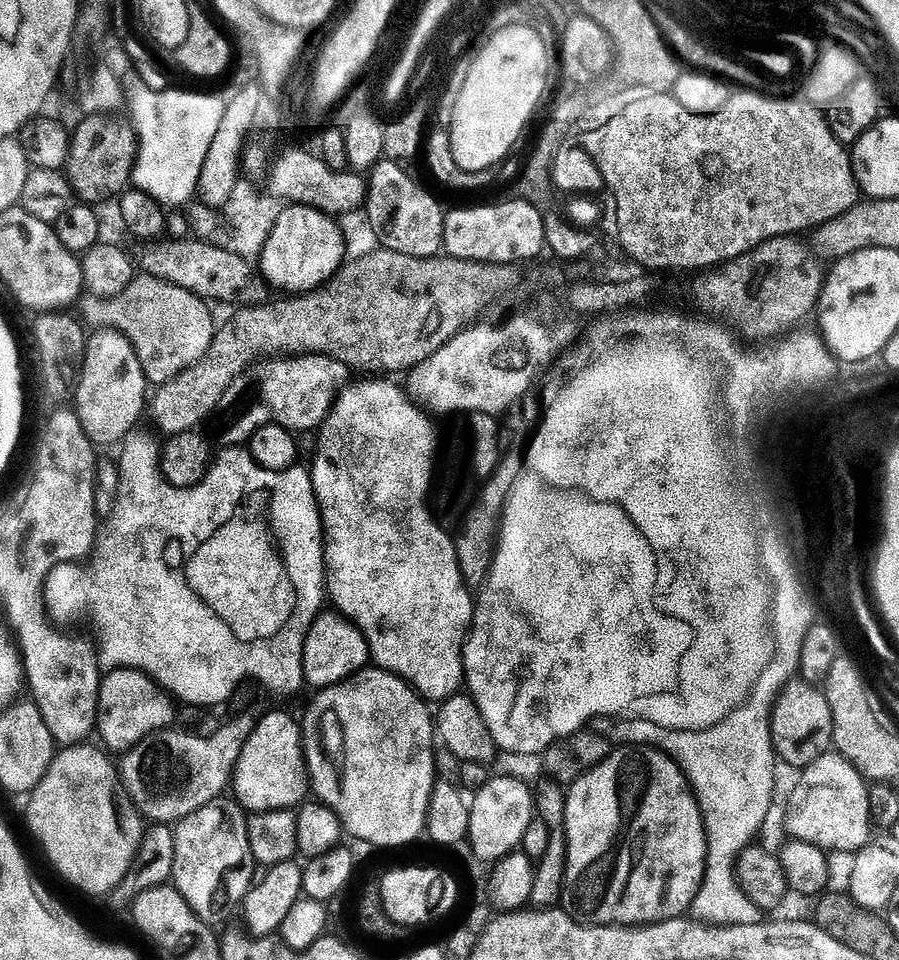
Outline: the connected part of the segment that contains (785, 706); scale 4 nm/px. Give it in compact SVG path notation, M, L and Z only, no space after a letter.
M793 678L781 690L772 714L772 742L775 753L795 770L803 770L818 758L829 755L834 741L834 714L825 689Z

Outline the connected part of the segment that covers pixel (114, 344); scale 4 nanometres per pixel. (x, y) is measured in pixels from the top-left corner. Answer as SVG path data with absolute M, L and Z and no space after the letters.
M103 328L87 339L87 346L80 370L82 376L76 390L76 413L82 421L83 428L88 433L92 443L114 444L120 440L125 441L137 428L135 428L146 406L146 396L150 390L150 383L146 377L143 364L137 354L135 346L128 336L121 330Z

